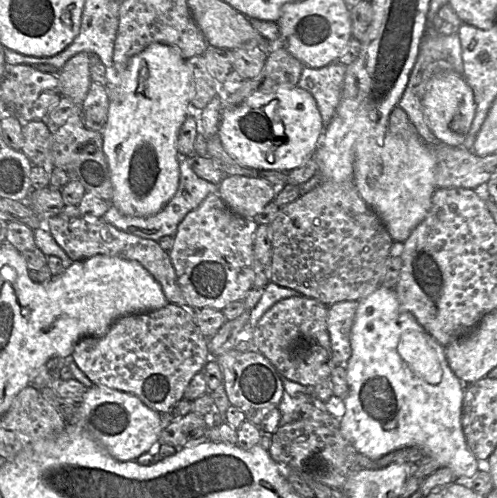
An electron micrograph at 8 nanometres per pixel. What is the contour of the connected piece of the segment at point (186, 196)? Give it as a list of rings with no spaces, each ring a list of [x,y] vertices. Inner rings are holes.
[[[189,158],[180,161],[180,178],[178,189],[173,198],[156,214],[147,217],[131,217],[122,214],[110,205],[103,219],[117,229],[141,238],[159,241],[164,236],[174,236],[180,222],[192,210],[196,209],[210,193],[217,193],[218,185],[208,182],[196,175],[191,168]]]

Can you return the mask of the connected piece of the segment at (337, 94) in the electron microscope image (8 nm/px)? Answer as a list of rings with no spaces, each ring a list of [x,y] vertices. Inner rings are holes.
[[[333,62],[321,68],[311,68],[304,66],[297,86],[308,91],[316,100],[319,112],[321,114],[324,129],[333,119],[337,106],[341,100],[341,94],[344,84],[346,66],[339,62]]]

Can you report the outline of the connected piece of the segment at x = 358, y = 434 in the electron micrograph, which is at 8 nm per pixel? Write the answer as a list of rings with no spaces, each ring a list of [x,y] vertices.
[[[379,286],[358,301],[350,335],[351,356],[346,362],[348,392],[333,409],[340,420],[342,436],[358,453],[372,460],[402,447],[413,446],[436,460],[440,467],[448,467],[456,480],[469,481],[481,468],[480,461],[467,446],[461,424],[464,384],[454,374],[445,357],[445,349],[404,311],[394,289]]]

